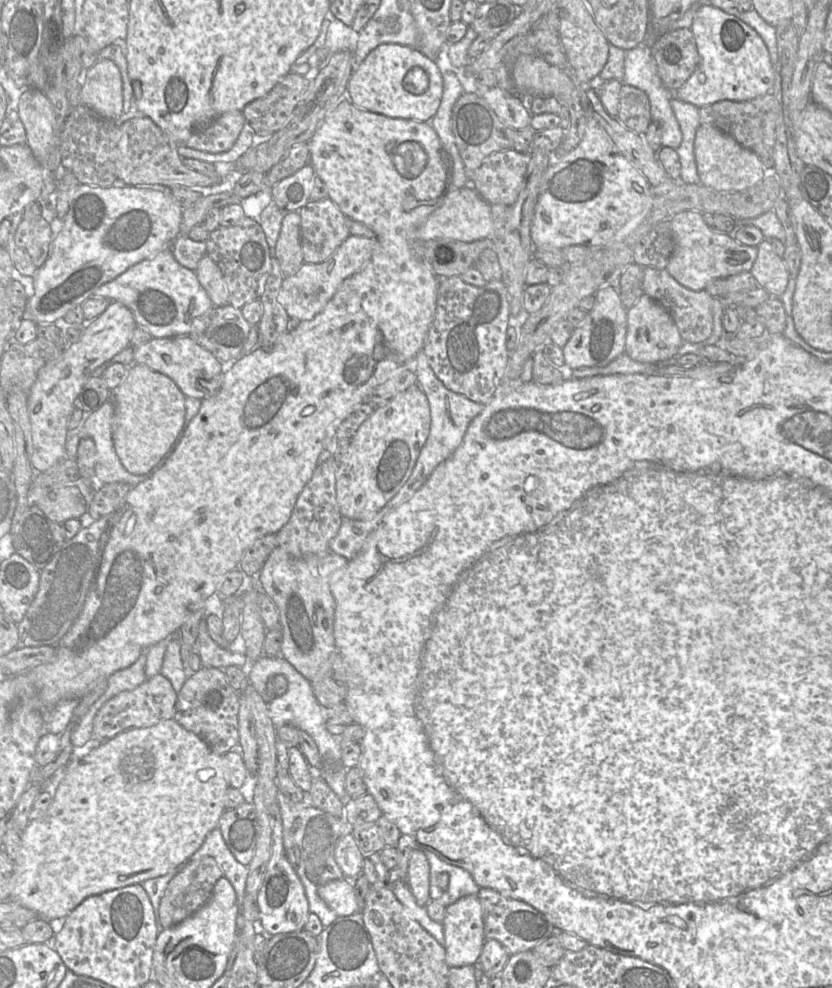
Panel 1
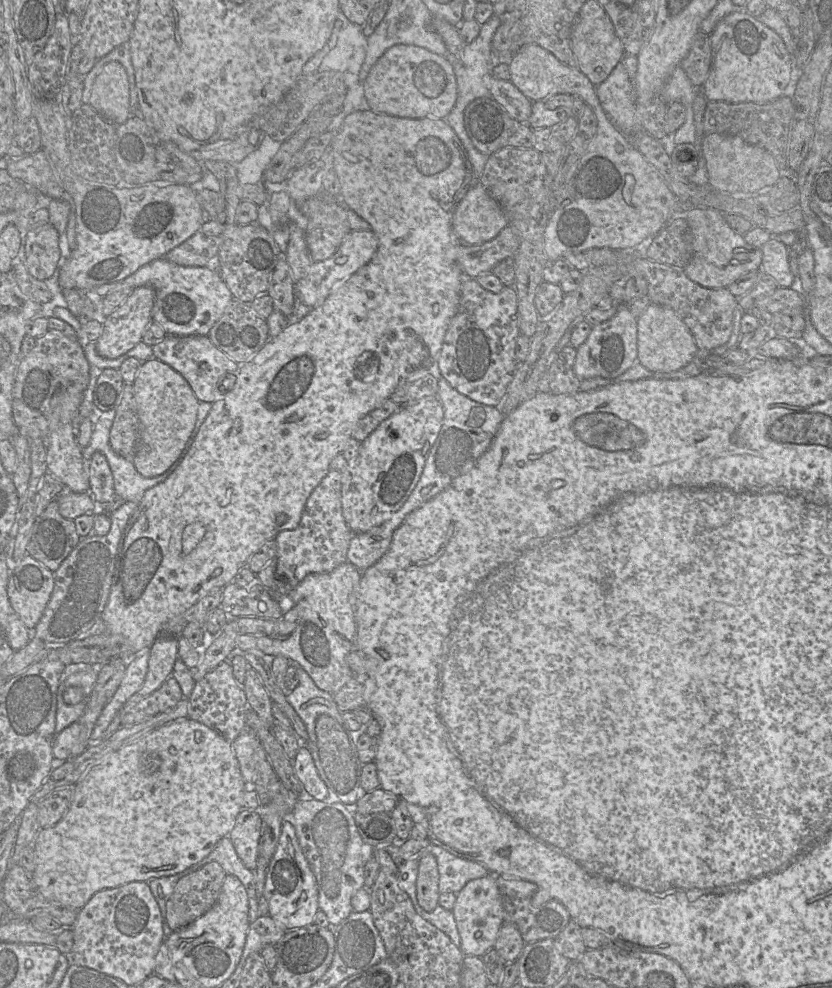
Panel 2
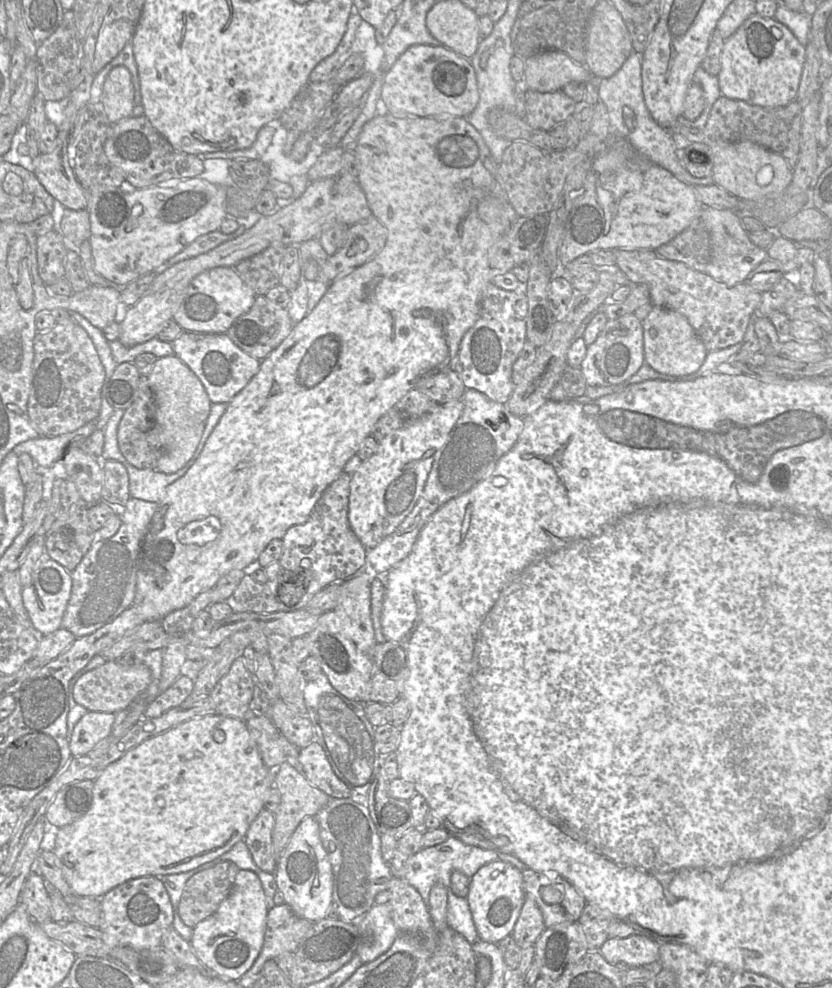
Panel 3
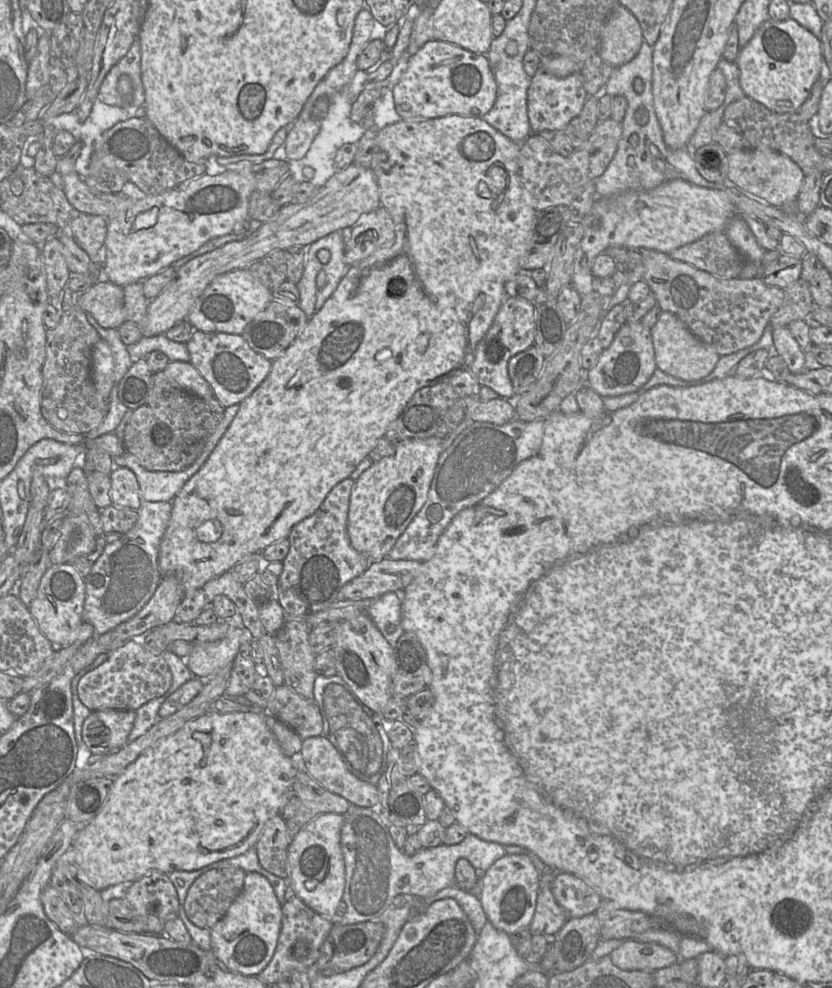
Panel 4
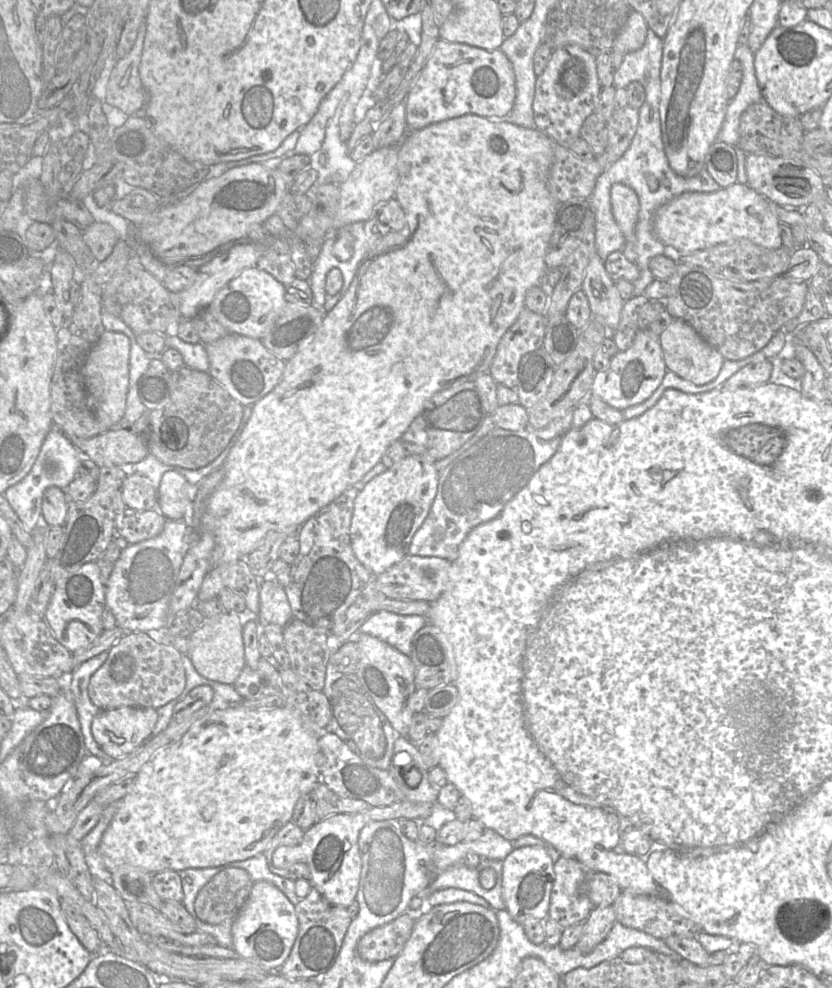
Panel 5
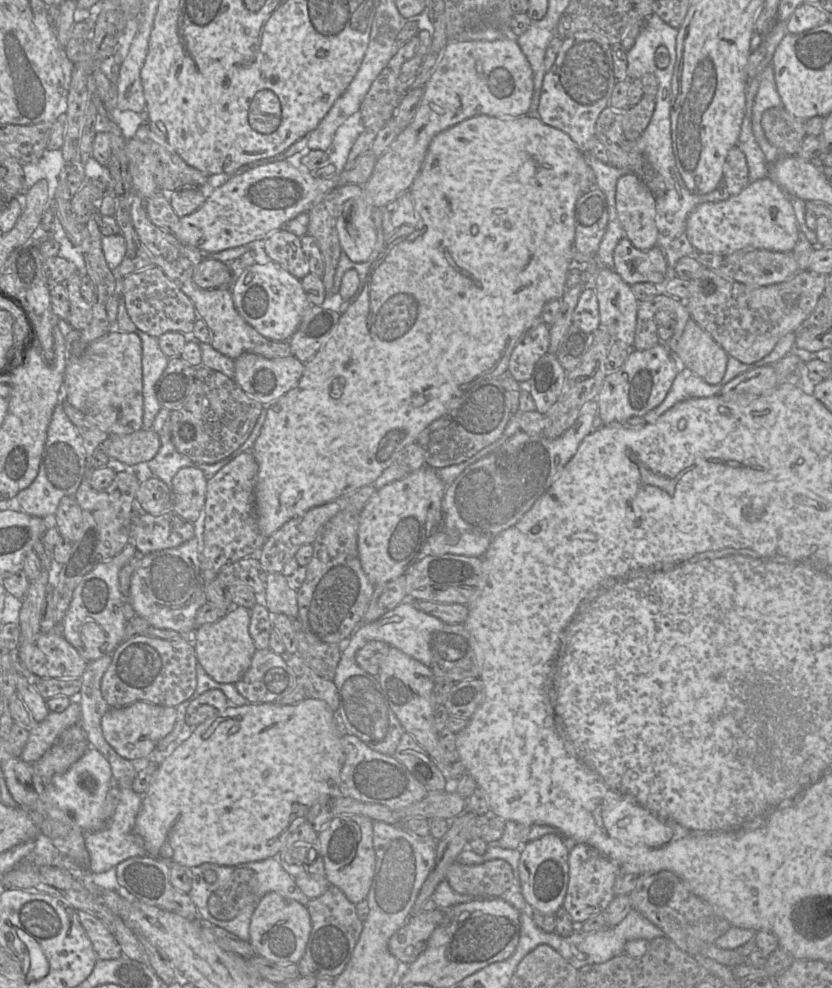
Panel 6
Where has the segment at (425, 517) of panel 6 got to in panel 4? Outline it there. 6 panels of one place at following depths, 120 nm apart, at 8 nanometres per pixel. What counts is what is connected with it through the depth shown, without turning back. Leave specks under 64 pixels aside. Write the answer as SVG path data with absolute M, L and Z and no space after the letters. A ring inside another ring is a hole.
M460 431L445 438L407 439L395 444L392 455L365 470L350 494L347 535L350 544L371 561L384 559L427 500L438 459Z

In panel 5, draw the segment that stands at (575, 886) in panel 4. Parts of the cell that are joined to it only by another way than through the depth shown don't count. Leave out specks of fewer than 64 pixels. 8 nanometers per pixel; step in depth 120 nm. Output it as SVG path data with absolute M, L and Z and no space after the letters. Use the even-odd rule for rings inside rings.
M588 872L579 891L587 896L595 907L605 907L613 904L622 893L622 888L609 874Z

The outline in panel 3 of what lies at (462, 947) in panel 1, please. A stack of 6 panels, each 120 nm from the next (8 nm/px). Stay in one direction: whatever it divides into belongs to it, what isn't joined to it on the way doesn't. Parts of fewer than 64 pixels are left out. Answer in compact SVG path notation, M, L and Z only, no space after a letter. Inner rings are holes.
M499 858L484 865L472 876L466 899L479 939L499 943L512 933L525 901L523 870Z

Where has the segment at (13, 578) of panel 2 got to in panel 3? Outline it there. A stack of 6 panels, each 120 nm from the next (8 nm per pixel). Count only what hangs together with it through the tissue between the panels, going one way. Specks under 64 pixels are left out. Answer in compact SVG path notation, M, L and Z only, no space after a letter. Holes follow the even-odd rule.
M45 557L32 573L32 582L22 588L22 601L33 628L43 636L61 628L61 622L71 596L71 572Z

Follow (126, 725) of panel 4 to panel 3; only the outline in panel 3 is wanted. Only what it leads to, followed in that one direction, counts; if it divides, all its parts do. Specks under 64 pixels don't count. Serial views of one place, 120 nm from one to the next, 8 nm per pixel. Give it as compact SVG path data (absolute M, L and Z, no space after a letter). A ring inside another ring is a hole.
M88 711L74 726L69 739L73 757L87 755L96 744L107 737L116 718L116 713Z

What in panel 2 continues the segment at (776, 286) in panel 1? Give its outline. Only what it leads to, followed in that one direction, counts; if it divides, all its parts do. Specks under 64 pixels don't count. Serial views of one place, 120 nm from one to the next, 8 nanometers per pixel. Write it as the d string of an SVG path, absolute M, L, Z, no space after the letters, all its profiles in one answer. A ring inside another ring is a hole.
M772 237L760 249L762 252L760 269L772 277L779 287L790 288L794 275L790 270L788 247Z

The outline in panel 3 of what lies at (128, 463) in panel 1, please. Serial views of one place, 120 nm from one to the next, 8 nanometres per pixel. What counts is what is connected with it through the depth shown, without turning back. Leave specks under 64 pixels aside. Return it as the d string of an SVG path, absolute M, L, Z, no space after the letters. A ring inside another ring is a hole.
M176 355L159 357L147 378L156 403L156 422L163 447L156 469L151 470L172 474L183 468L193 457L204 432L212 402L197 375Z

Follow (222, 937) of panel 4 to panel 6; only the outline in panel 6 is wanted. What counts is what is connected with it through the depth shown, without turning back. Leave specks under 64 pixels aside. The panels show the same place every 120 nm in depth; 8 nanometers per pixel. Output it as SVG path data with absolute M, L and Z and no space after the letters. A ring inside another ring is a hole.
M268 892L258 902L250 921L249 942L256 955L279 963L298 963L311 931L311 919L305 905L276 892Z

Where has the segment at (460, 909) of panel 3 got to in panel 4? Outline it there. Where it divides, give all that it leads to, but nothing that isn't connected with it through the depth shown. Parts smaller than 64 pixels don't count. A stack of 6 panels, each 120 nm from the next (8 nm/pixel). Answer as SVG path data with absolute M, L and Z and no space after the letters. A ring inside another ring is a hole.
M452 885L440 890L433 896L422 900L424 901L424 906L427 906L437 900L444 898L452 898L456 900L464 913L467 915L475 932L477 934L481 932L482 928L488 920L482 908L481 902L477 896L470 893L469 891L464 891L460 889L456 885Z

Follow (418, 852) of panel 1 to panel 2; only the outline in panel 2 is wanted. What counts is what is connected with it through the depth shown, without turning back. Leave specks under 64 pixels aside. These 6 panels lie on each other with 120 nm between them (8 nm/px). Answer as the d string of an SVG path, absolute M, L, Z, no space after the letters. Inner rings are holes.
M423 854L419 861L416 879L416 897L419 905L427 912L438 906L440 892L438 888L439 873L433 855Z

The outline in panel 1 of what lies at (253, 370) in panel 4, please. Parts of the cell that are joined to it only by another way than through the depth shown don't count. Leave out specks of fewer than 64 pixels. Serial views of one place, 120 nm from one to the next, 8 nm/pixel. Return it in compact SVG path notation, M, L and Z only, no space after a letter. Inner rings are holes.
M190 336L152 338L141 346L133 346L135 363L145 364L152 370L171 378L187 397L203 400L219 392L226 364L199 345Z

